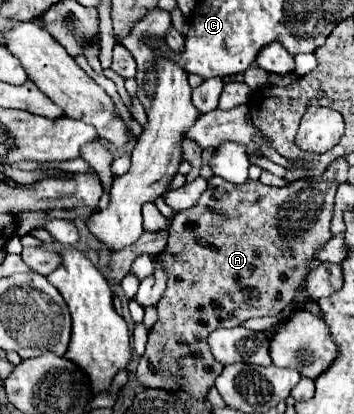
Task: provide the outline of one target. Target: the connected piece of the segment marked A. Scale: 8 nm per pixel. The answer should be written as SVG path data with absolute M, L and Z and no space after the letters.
M210 176L200 202L174 216L168 232L168 254L164 256L168 286L156 306L160 318L150 328L146 352L140 358L136 372L142 386L186 390L192 392L194 398L206 398L208 388L214 386L214 380L224 368L214 360L208 348L208 334L216 328L230 328L230 324L240 324L250 318L278 316L292 302L296 290L306 280L308 262L314 260L314 252L332 238L330 220L334 202L320 198L316 188L308 188L310 184L328 184L330 188L338 186L332 182L302 178L276 188L254 180L246 180L246 184L232 184L218 176Z

